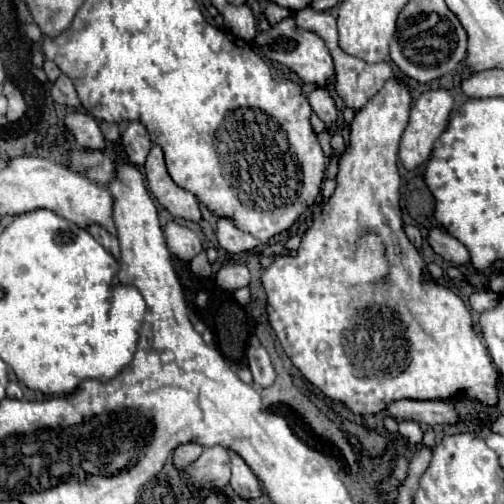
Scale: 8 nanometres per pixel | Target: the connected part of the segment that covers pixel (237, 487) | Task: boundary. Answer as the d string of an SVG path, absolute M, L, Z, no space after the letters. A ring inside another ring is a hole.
M228 450L228 454L230 454L230 466L232 466L232 478L230 478L228 488L246 500L258 498L260 496L260 482L252 474L250 466L236 452Z

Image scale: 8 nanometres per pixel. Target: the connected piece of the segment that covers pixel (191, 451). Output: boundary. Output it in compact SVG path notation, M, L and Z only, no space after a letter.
M188 442L188 444L180 444L174 450L174 466L178 472L182 472L188 464L192 464L202 452L202 446L196 442Z

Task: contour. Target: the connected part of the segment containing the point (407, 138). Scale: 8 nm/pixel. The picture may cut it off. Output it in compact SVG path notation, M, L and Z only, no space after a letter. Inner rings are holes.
M428 90L414 102L398 154L406 170L414 170L424 160L428 160L434 140L444 132L448 124L452 106L454 100L448 90Z

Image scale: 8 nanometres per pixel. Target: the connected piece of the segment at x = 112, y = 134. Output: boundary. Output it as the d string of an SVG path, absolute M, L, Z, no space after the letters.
M100 122L100 130L102 130L104 138L106 138L106 140L110 140L110 142L116 142L116 140L120 138L120 128L118 128L118 124Z

